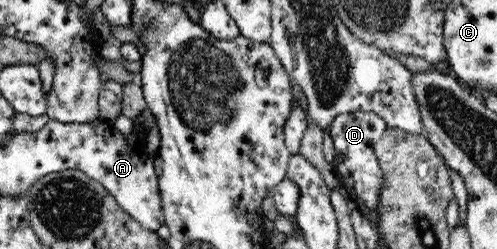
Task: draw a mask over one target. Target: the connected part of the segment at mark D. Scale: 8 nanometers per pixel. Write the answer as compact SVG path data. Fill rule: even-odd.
M351 111L340 113L328 127L335 147L333 161L343 188L354 189L357 200L362 202L364 209L373 211L378 202L378 189L382 184L382 169L374 154L374 148L388 128L385 120L372 111Z

